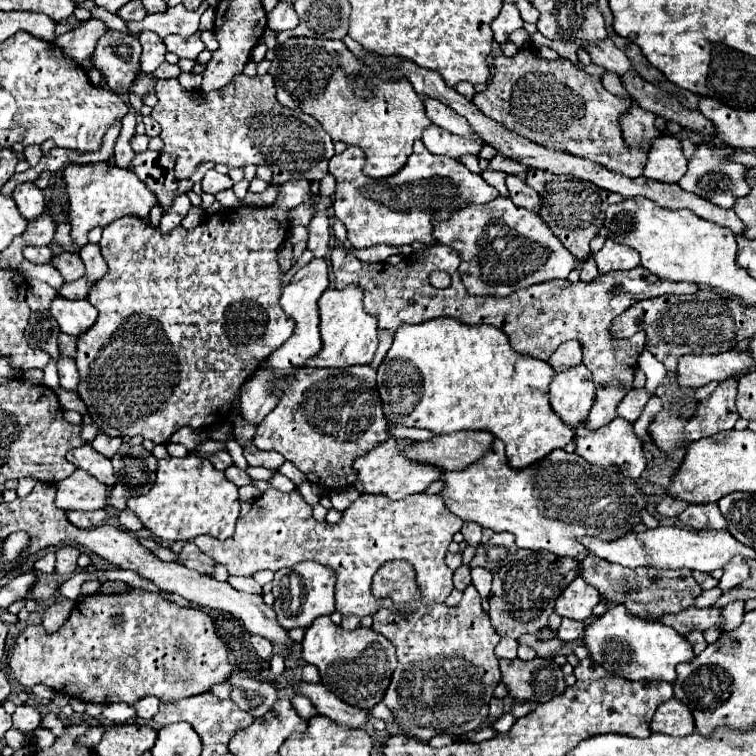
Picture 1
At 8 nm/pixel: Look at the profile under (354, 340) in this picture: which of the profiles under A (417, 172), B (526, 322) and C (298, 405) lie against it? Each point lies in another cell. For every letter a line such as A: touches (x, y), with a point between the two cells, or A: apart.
A: apart
B: touches (362, 301)
C: touches (336, 367)

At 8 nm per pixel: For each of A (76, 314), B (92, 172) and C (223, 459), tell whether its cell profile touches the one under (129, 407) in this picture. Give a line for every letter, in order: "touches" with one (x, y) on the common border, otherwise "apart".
A: touches (97, 317)
B: touches (125, 216)
C: apart

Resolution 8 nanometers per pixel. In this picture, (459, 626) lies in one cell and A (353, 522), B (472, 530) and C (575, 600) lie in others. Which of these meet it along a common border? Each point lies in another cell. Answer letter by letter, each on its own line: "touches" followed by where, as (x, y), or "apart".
A: touches (415, 579)
B: apart
C: apart

